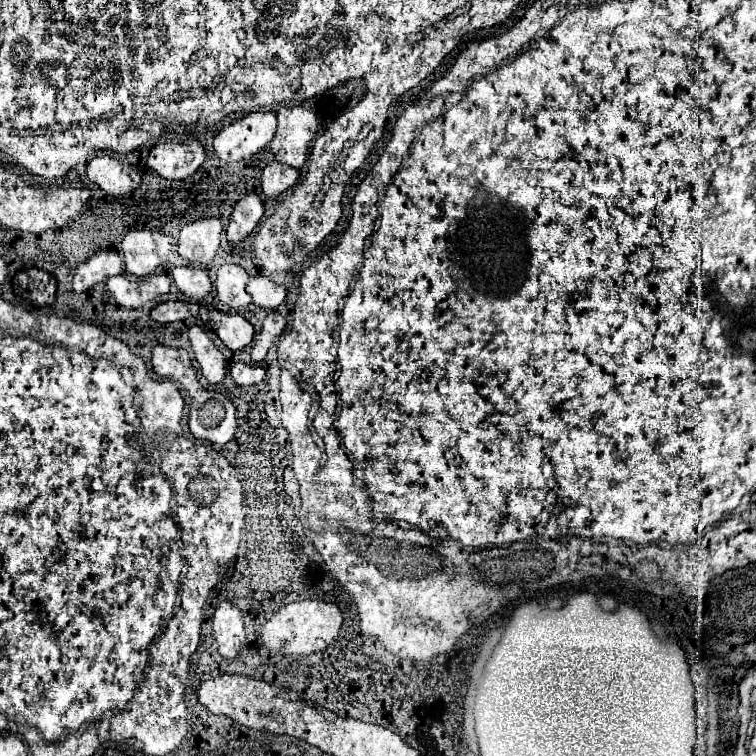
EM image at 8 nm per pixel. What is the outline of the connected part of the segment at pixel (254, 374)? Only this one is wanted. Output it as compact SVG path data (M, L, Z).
M239 361L231 365L231 377L237 385L255 385L265 378L265 369L259 365L247 365Z

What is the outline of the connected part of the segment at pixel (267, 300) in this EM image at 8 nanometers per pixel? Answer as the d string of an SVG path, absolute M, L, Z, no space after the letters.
M251 277L247 283L247 291L253 297L253 303L257 307L265 307L265 309L277 309L287 295L287 289L273 283L267 277Z

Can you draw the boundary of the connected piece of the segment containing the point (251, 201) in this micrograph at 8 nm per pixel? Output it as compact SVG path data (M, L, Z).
M249 193L241 197L233 207L233 213L229 219L229 227L227 227L229 241L243 241L245 237L249 237L249 233L261 221L263 213L265 213L265 205L259 195Z

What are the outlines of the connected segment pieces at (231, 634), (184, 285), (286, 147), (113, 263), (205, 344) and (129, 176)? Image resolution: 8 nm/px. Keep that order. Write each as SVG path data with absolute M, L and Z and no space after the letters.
M221 601L213 615L213 635L219 645L219 653L225 659L237 657L245 645L243 615L231 601Z
M176 267L171 271L171 275L173 275L175 285L179 287L179 291L189 301L201 303L205 299L205 295L213 287L207 271L205 269L199 269L199 267Z
M293 107L293 109L279 109L277 119L279 127L275 139L271 141L275 161L301 169L307 159L309 143L313 141L319 127L317 117L311 109Z
M95 253L75 269L75 277L71 279L71 291L73 293L89 291L93 285L119 273L121 273L119 253Z
M191 325L188 328L188 337L203 377L212 384L223 381L227 375L227 359L213 345L207 332L198 325Z
M107 155L89 161L87 177L109 195L125 195L141 185L141 171L137 167L119 163Z

